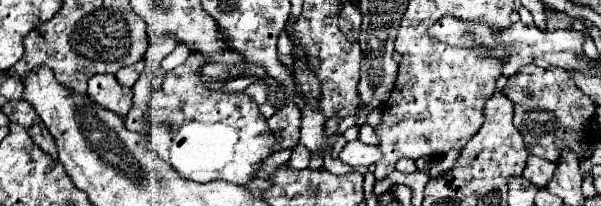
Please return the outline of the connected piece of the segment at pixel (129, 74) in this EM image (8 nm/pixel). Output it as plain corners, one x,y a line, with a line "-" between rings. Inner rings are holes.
141,59
141,61
137,61
137,63
131,65
131,67
123,67
115,77
117,77
117,81
119,81
121,85
125,85
125,87
133,87
133,83
137,81
139,73
143,71
143,67
145,67
145,61

